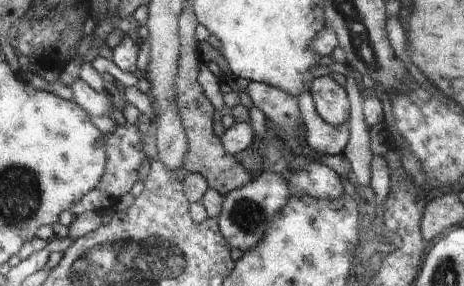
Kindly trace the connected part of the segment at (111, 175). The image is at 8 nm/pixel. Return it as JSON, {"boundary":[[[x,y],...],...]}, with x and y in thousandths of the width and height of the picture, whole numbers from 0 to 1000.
{"boundary":[[[276,427],[269,437],[252,434],[244,458],[228,465],[233,570],[226,577],[226,605],[218,619],[216,640],[203,647],[203,661],[181,696],[155,720],[151,741],[157,755],[172,752],[181,738],[205,738],[209,745],[233,738],[233,724],[246,717],[246,703],[259,696],[267,675],[276,675],[284,661],[284,647],[293,640],[293,626],[297,626],[297,584],[302,584],[302,570],[310,556],[306,514],[306,490],[310,486],[297,455],[297,441]]]}

